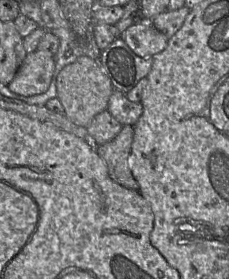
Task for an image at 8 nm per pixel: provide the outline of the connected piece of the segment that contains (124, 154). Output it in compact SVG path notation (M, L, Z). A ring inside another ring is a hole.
M123 125L119 134L110 142L95 146L99 156L105 161L109 177L116 183L139 190L139 184L130 169L130 154L134 136L132 125Z

